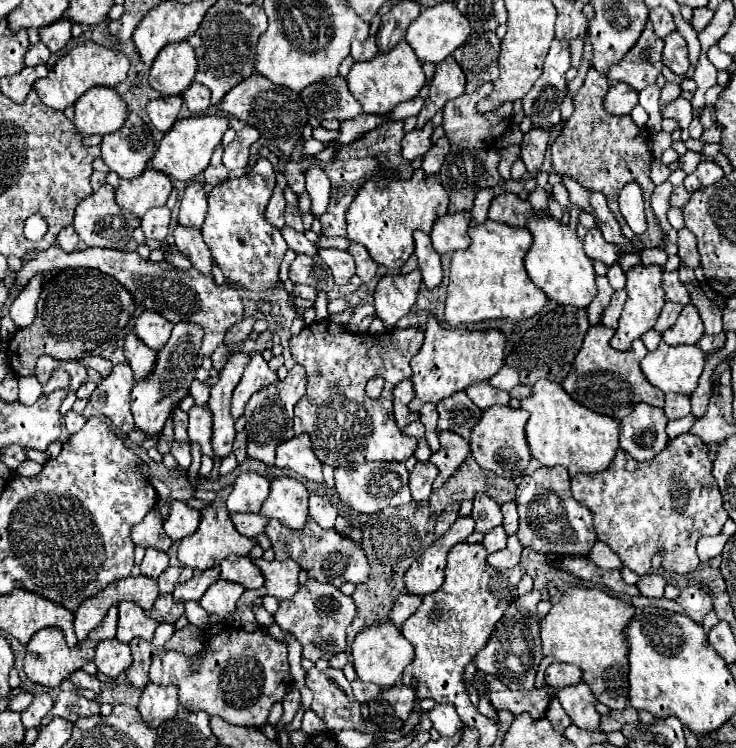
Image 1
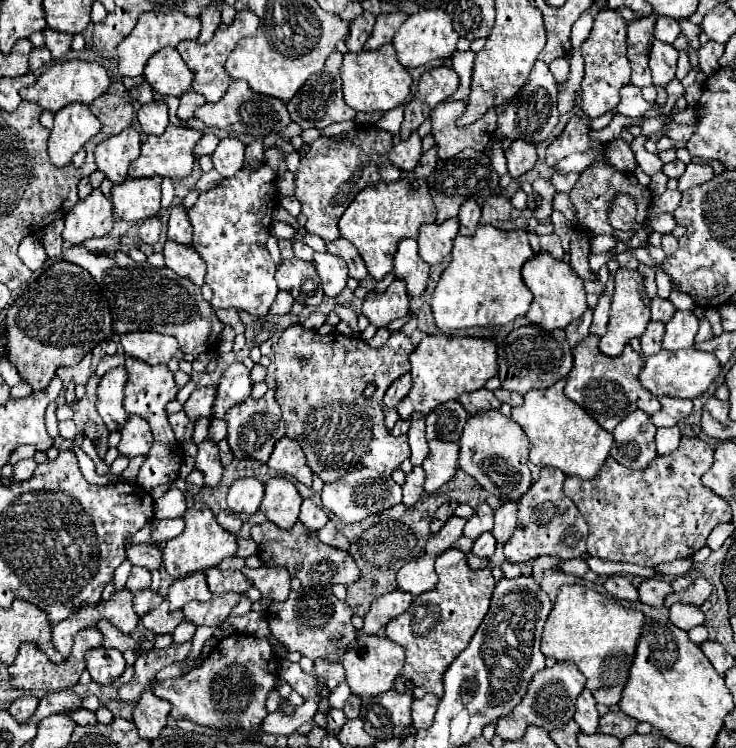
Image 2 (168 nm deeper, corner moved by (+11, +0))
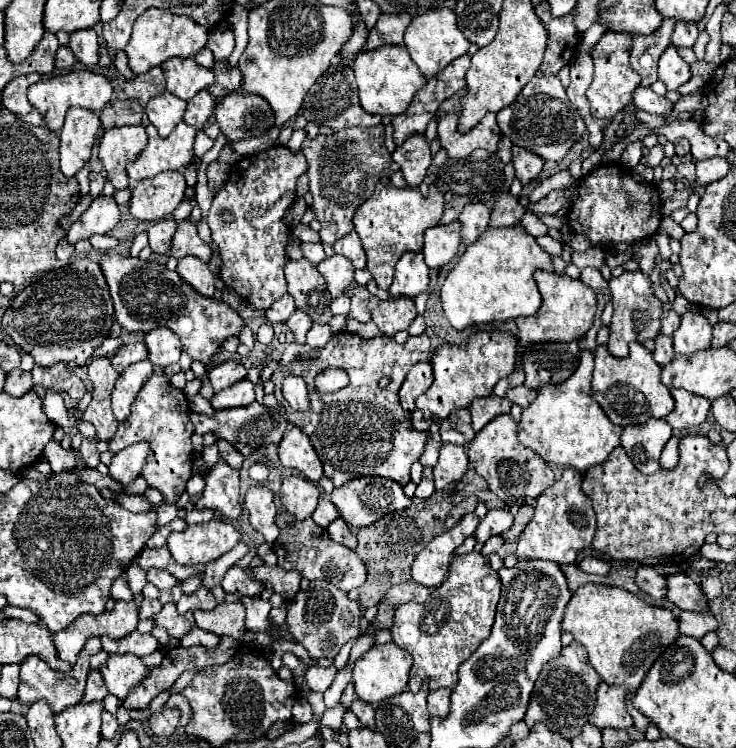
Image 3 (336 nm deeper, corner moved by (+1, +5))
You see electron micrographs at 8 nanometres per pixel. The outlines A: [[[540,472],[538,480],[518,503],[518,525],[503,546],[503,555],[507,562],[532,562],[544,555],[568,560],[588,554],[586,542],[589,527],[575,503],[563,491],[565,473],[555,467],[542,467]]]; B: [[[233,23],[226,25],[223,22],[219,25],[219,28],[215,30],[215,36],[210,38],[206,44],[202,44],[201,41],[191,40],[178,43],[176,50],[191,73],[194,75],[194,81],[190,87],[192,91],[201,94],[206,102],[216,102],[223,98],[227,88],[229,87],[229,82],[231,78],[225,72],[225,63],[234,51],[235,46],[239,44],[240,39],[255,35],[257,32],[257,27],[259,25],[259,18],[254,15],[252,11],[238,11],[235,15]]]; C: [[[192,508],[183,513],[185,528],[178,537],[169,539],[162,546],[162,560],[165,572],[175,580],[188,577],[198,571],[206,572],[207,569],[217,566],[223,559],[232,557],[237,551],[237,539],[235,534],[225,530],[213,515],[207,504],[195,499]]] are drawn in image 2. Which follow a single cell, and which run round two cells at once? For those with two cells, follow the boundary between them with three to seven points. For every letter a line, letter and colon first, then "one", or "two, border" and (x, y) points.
A: one
B: one
C: one

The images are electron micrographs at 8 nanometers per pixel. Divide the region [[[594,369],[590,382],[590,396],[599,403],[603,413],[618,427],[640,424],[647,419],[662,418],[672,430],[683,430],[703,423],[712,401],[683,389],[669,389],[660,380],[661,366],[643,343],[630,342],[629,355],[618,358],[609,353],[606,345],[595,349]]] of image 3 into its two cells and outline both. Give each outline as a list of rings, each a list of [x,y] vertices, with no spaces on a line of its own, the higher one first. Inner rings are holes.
[[[630,342],[629,355],[618,358],[609,353],[606,345],[595,349],[594,369],[590,382],[590,396],[599,403],[603,413],[618,427],[640,424],[647,419],[662,418],[673,411],[675,403],[670,389],[660,380],[661,366],[643,343]]]
[[[670,389],[675,407],[664,420],[672,430],[683,430],[703,423],[712,406],[712,401],[683,389]]]

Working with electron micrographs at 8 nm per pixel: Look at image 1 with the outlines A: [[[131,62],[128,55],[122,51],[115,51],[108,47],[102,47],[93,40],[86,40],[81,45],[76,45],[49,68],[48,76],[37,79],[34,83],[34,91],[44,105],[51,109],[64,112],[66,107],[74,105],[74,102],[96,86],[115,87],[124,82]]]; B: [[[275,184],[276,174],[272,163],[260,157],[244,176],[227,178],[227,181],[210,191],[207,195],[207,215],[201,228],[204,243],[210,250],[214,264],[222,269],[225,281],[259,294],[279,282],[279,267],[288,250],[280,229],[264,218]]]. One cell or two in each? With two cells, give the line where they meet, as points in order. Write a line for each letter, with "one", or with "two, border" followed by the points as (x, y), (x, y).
A: one
B: one

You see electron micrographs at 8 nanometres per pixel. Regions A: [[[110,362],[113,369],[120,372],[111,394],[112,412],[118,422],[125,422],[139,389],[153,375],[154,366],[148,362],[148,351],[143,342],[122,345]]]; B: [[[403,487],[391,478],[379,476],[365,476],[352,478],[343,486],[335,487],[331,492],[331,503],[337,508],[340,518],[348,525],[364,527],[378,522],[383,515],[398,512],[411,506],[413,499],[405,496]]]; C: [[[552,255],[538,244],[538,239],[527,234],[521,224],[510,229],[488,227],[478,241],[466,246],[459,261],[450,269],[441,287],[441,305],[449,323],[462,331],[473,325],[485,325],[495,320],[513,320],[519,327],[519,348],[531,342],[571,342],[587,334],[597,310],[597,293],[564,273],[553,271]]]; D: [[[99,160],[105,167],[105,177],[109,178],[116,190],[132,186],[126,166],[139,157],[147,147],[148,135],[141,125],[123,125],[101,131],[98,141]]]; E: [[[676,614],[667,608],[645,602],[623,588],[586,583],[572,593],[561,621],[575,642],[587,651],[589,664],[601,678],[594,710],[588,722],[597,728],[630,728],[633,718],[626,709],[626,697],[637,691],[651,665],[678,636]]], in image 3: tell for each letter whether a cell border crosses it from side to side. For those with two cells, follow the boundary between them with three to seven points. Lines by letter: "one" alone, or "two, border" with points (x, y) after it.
A: two, border (147, 359), (131, 363), (120, 372)
B: one
C: two, border (551, 269), (538, 268), (533, 273), (541, 297), (540, 305), (533, 313), (514, 321)
D: one
E: two, border (602, 682), (604, 681), (609, 685), (625, 686), (631, 692)

